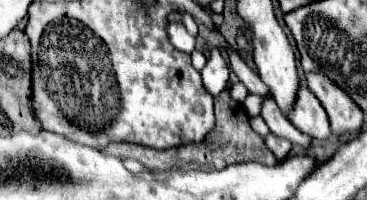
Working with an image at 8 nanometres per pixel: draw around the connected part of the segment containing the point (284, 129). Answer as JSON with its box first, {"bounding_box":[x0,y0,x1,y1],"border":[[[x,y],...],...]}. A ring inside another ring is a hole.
{"bounding_box":[261,96,311,148],"border":[[[267,96],[265,102],[263,102],[263,112],[261,112],[261,118],[267,122],[269,130],[279,136],[279,138],[285,138],[289,140],[291,144],[299,144],[303,148],[309,148],[311,146],[311,136],[305,136],[303,132],[299,132],[297,128],[293,128],[293,124],[289,124],[289,120],[285,118],[285,114],[281,112],[281,108],[277,106],[277,102]]]}

